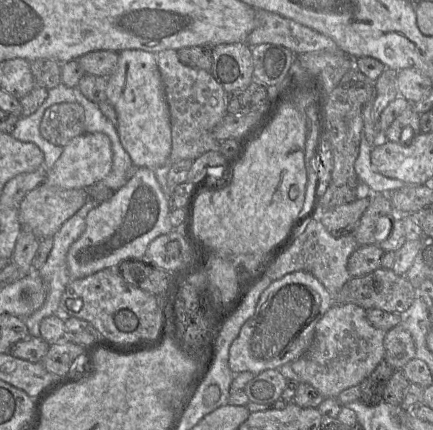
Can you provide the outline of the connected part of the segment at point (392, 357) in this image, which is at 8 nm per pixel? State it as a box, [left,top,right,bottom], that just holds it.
[384,325,415,370]

